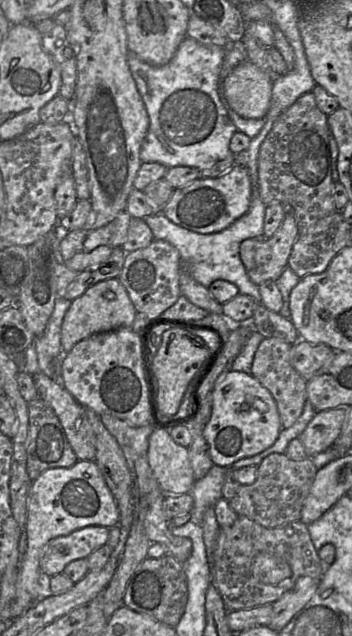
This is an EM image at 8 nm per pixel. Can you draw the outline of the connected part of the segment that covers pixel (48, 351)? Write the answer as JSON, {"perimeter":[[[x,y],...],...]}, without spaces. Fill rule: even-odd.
{"perimeter":[[[58,296],[53,312],[42,335],[25,351],[25,365],[20,371],[33,375],[39,371],[60,381],[60,359],[64,354],[61,346],[61,327],[72,301]]]}

